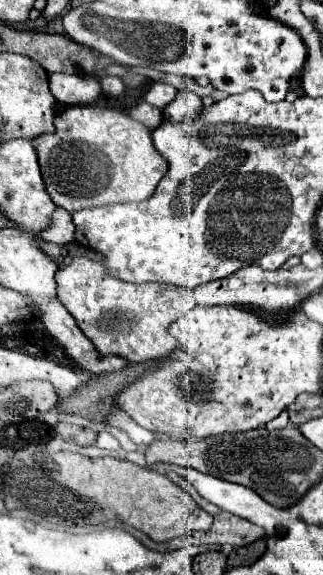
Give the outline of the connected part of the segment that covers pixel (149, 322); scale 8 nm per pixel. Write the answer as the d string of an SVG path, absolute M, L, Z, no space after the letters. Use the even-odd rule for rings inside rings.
M73 257L73 261L55 273L57 295L67 311L75 317L79 329L97 347L101 355L119 355L131 363L159 359L177 349L169 335L169 325L191 311L195 303L191 289L165 283L135 285L107 275L103 261Z

